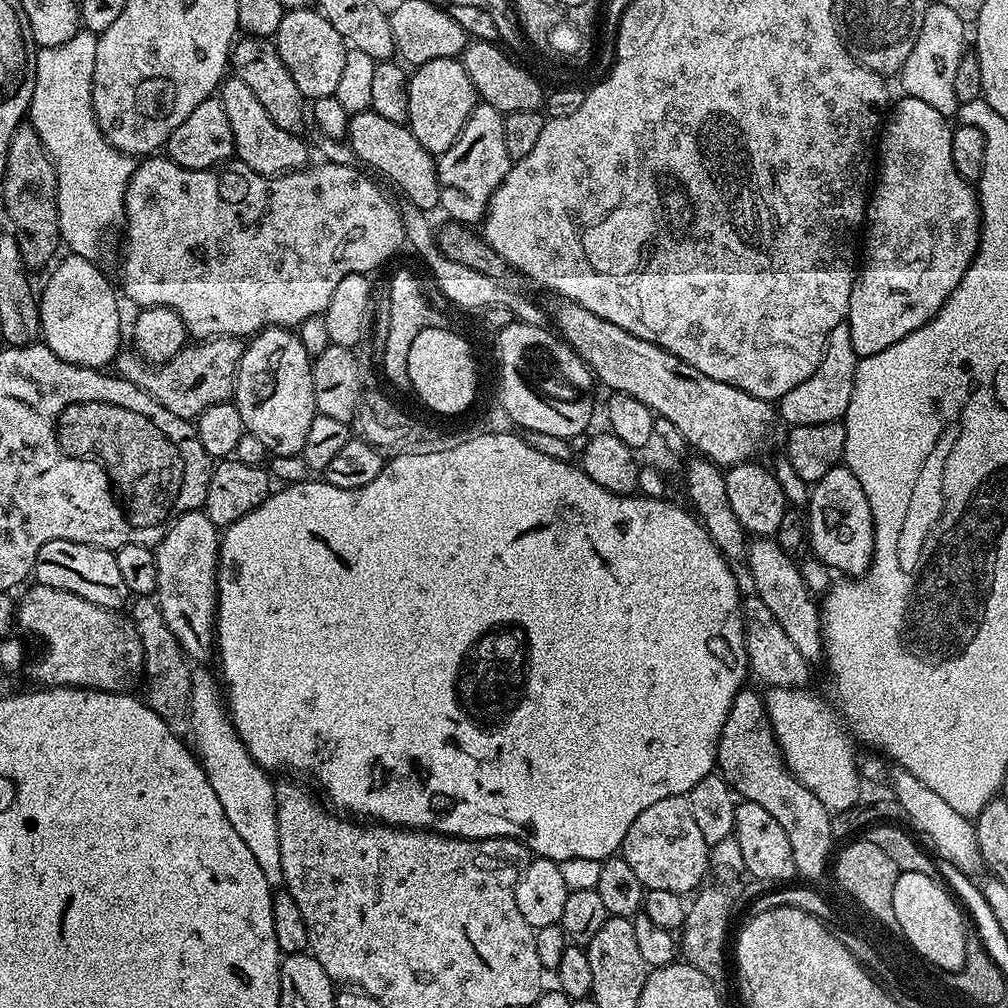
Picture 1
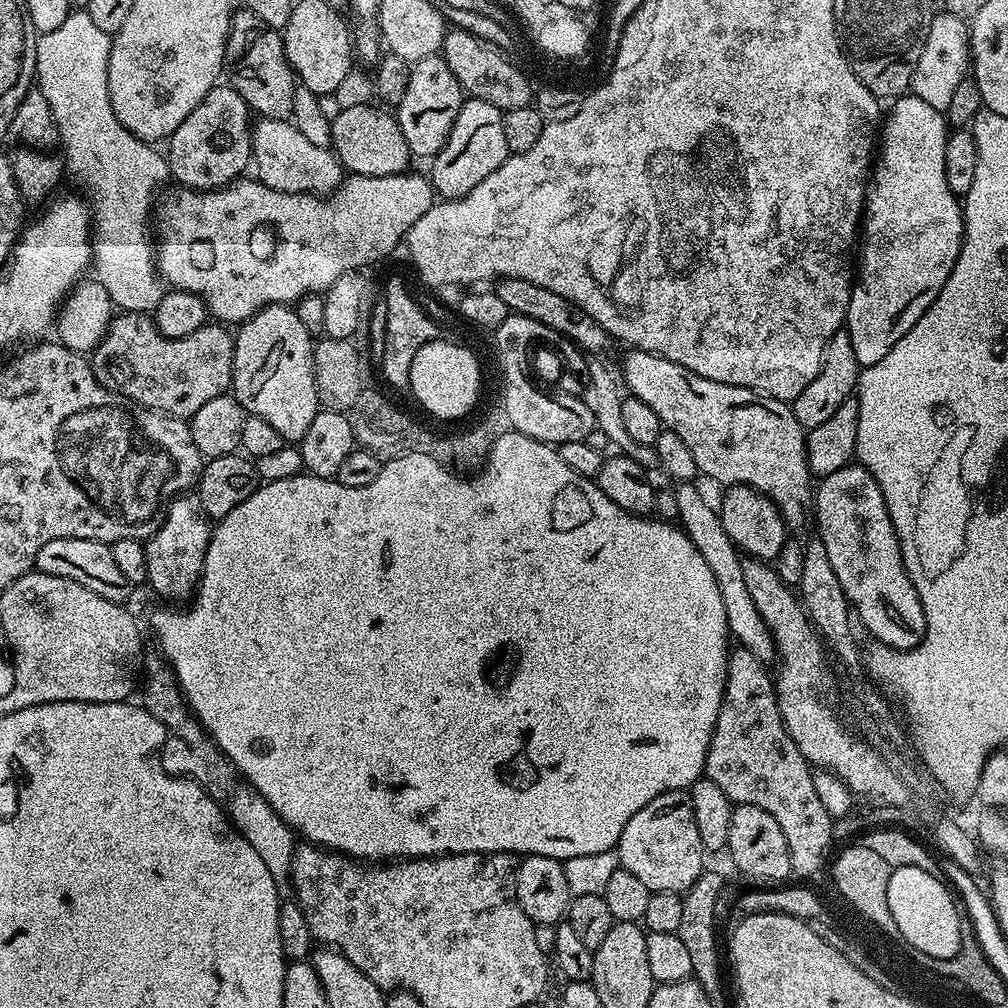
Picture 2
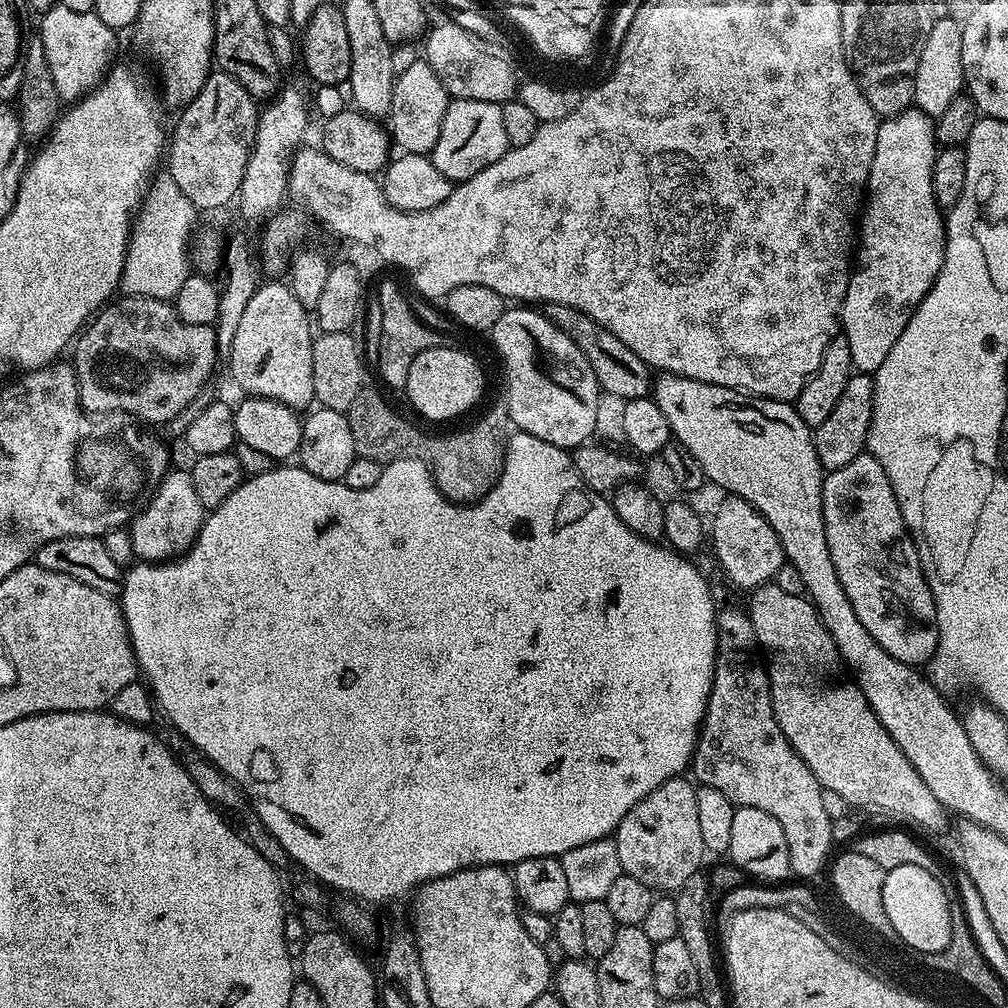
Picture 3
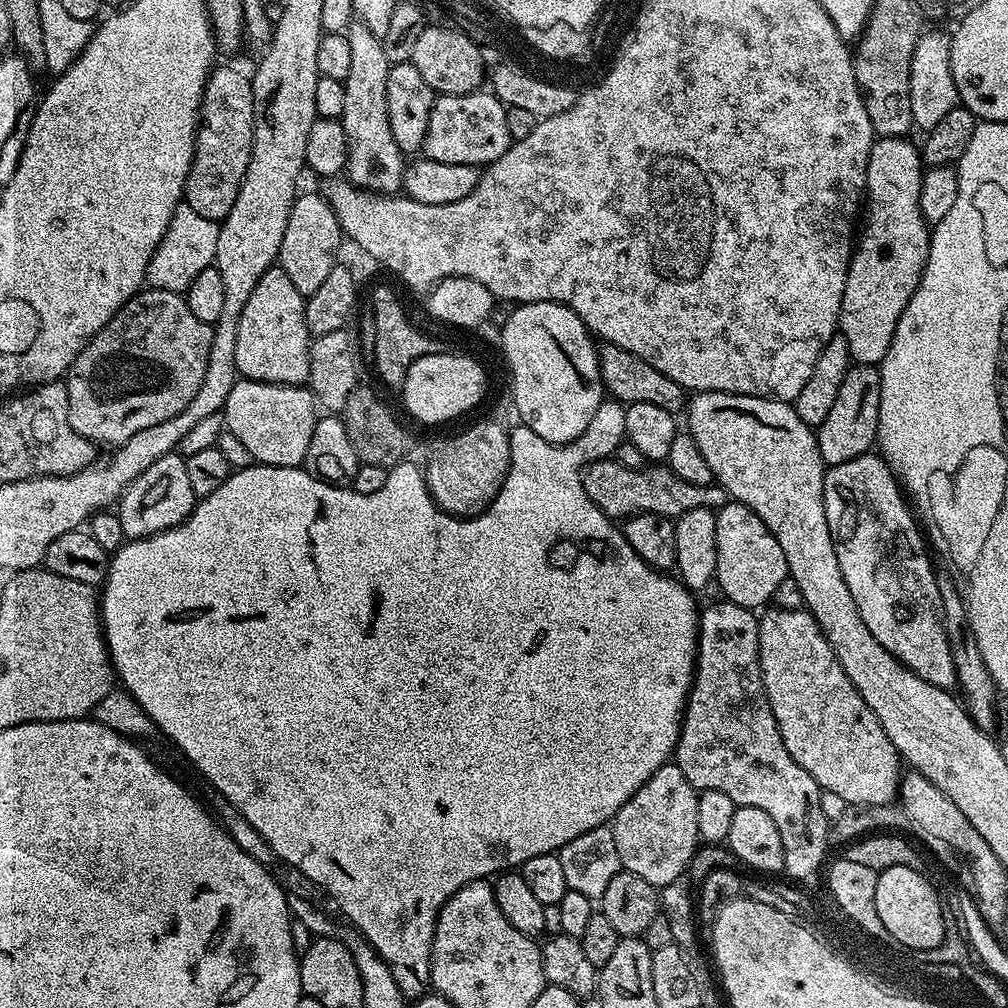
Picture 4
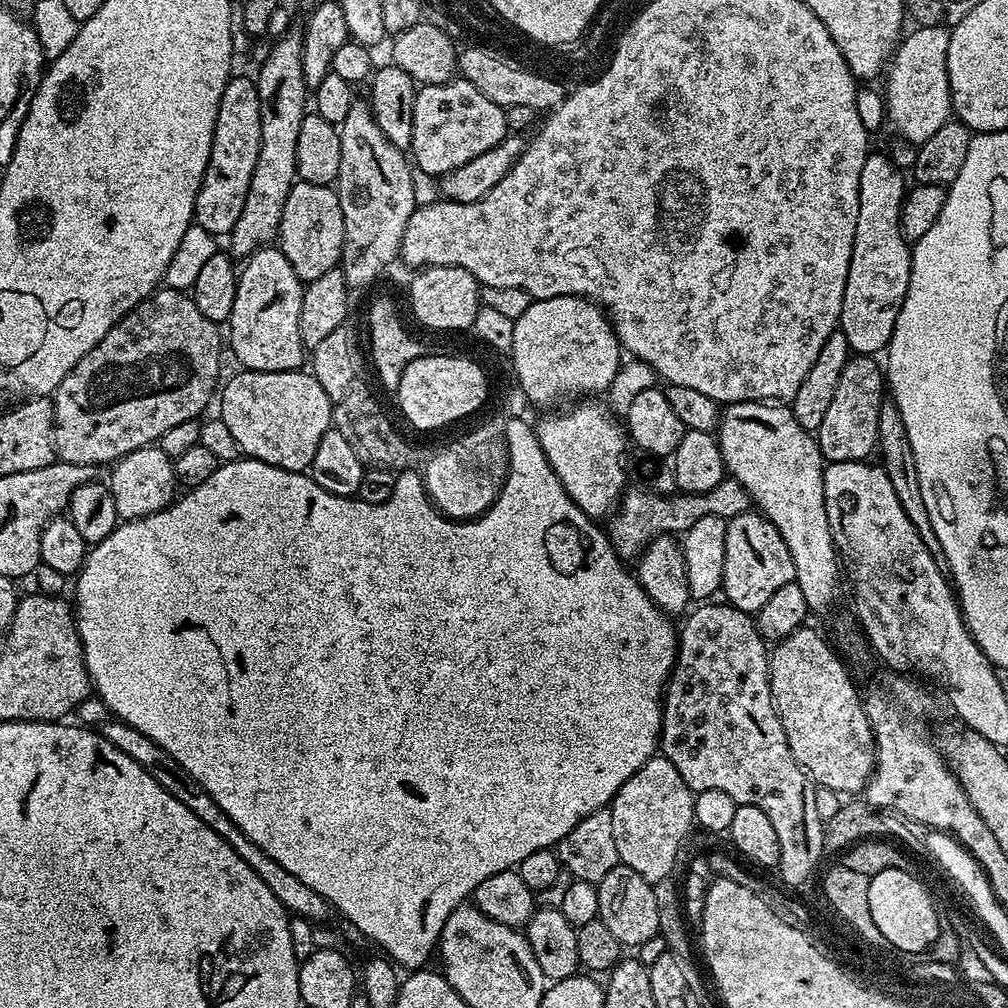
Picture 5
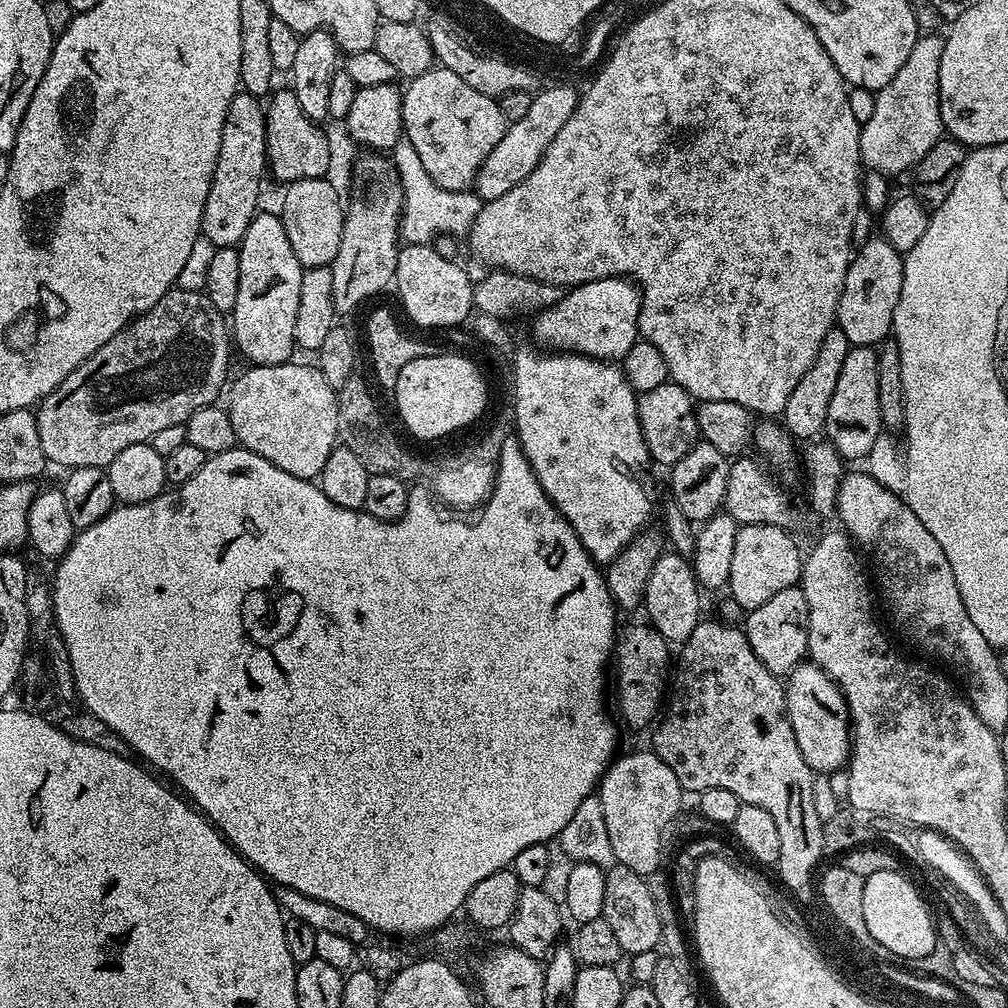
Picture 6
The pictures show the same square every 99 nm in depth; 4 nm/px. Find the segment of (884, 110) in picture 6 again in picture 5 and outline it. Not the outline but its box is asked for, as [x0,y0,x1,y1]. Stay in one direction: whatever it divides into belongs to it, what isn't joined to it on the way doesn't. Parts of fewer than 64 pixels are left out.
[886,24,953,146]

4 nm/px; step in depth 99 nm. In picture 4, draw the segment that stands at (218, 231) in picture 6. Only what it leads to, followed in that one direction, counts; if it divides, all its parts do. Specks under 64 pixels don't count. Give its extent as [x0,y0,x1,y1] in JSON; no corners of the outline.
[184,67,254,221]

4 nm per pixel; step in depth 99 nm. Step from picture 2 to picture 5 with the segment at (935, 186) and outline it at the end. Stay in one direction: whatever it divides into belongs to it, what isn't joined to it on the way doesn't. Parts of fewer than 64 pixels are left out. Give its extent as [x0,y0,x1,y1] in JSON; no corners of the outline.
[839,154,912,354]

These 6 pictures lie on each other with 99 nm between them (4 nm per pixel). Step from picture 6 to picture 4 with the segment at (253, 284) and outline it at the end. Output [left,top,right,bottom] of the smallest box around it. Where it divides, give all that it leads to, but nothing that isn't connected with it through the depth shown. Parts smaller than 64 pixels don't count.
[234,266,310,385]

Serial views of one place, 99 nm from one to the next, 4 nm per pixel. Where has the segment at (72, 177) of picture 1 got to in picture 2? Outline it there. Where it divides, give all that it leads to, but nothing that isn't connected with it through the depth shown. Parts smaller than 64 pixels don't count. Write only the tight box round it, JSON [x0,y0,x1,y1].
[36,10,170,314]

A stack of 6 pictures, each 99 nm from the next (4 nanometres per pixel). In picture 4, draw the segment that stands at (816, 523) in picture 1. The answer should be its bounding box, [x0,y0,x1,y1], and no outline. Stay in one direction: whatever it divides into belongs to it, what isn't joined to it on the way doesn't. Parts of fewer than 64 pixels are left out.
[824,454,956,689]

